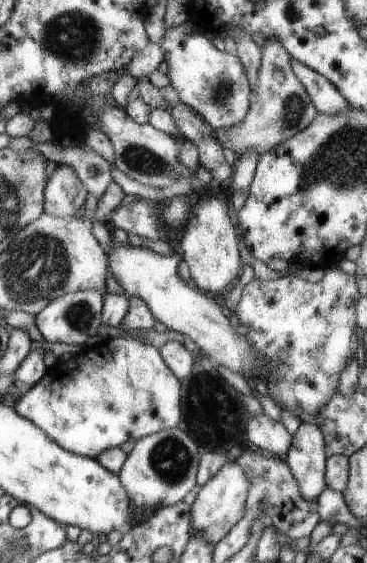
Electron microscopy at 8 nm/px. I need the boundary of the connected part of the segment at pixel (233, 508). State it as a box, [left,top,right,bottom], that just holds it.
[189,461,250,543]

